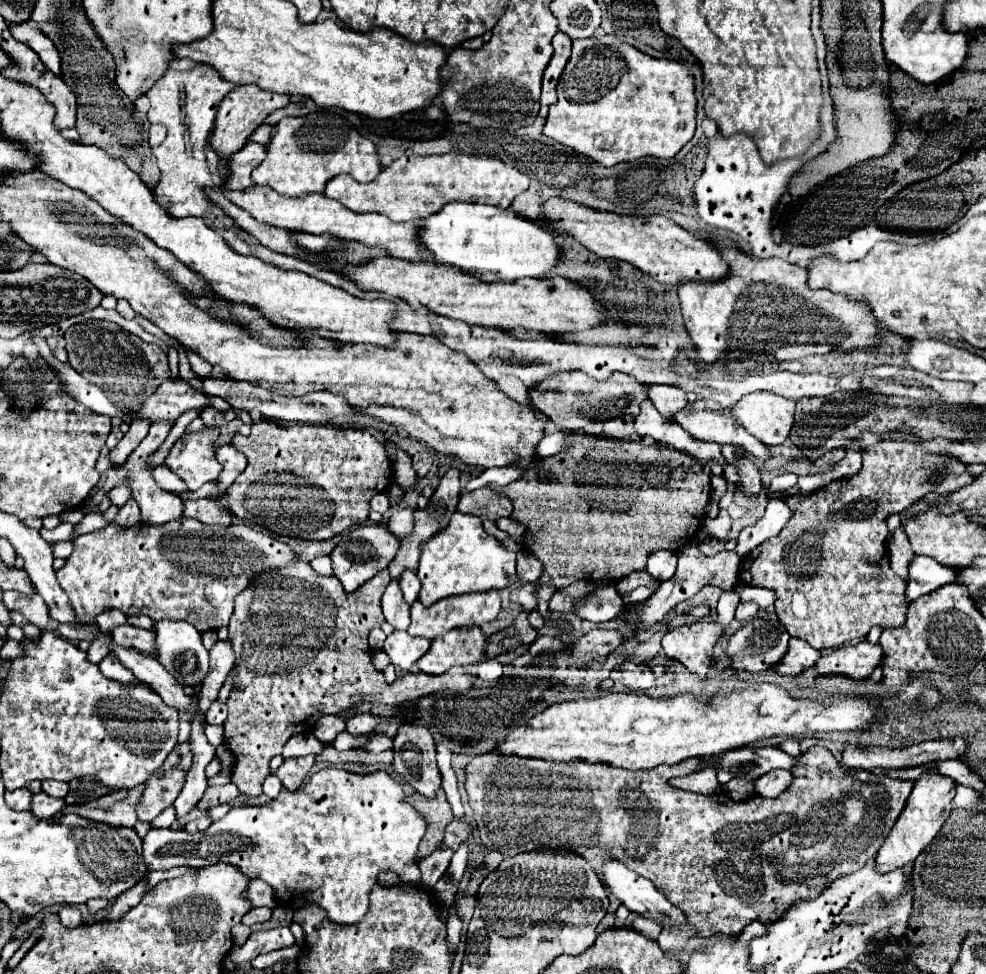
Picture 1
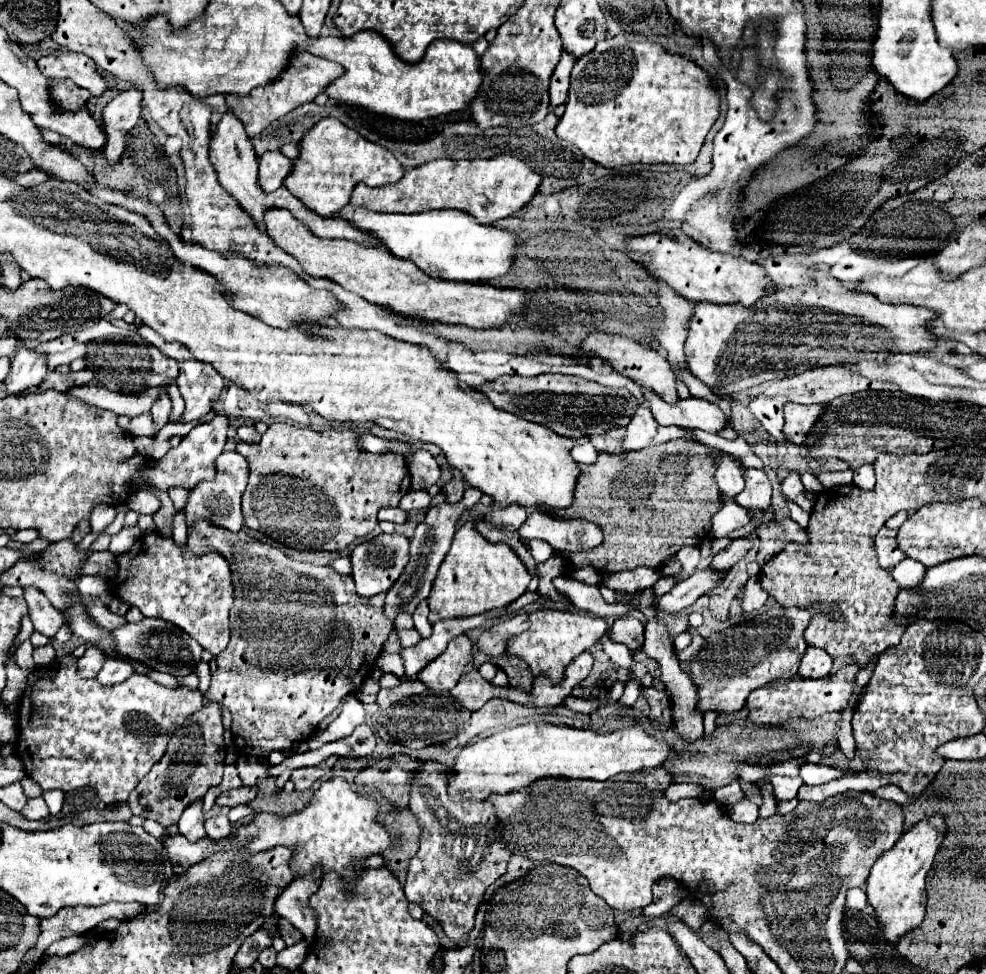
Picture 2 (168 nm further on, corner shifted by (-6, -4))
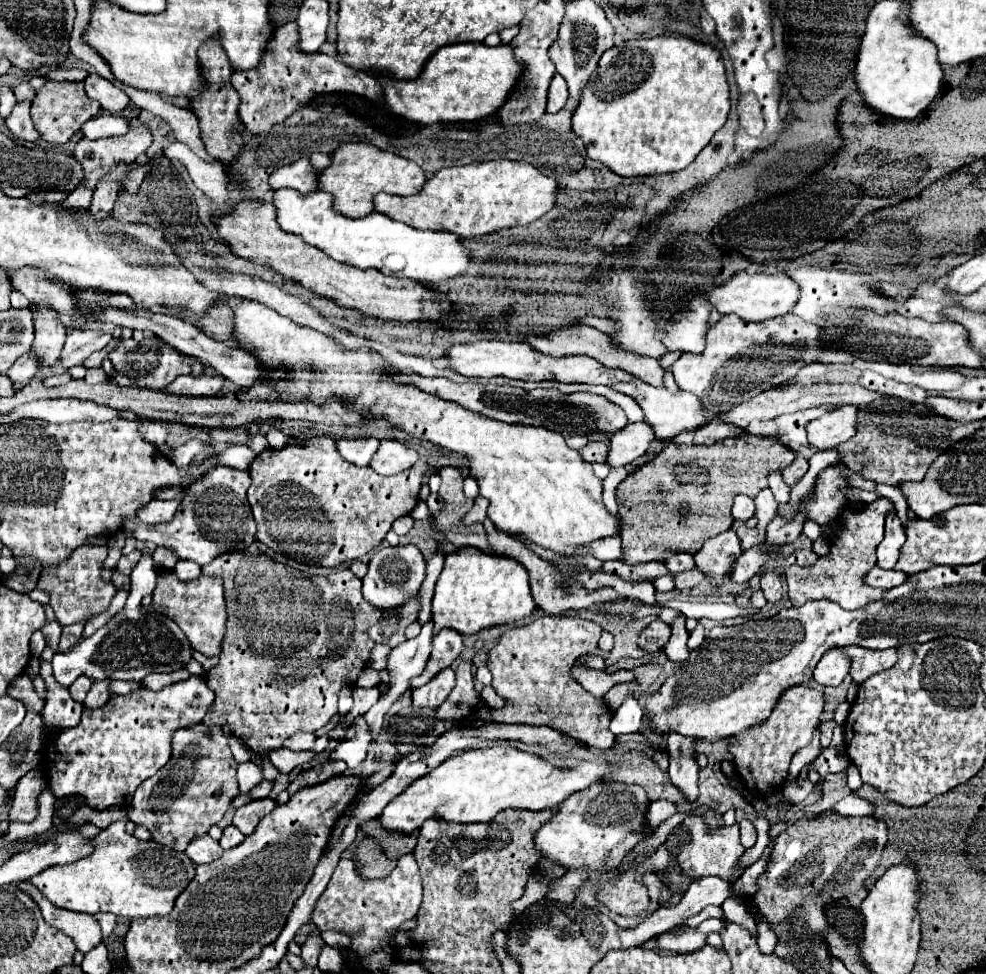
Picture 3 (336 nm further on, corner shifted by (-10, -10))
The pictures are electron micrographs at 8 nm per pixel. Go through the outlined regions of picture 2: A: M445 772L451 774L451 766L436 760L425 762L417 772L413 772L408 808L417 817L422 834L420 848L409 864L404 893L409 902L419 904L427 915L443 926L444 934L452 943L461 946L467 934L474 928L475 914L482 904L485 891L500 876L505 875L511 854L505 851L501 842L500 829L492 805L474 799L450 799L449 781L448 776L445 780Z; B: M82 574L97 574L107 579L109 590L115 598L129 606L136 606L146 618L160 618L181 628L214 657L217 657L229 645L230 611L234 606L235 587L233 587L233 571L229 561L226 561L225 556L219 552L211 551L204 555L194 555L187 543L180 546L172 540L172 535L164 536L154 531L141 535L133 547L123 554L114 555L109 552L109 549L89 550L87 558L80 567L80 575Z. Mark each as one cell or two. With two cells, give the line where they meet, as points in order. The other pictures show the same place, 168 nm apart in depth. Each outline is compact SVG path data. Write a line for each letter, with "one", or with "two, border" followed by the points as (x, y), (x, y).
A: one
B: two, border (116, 555), (114, 558), (116, 572), (113, 577), (107, 579)

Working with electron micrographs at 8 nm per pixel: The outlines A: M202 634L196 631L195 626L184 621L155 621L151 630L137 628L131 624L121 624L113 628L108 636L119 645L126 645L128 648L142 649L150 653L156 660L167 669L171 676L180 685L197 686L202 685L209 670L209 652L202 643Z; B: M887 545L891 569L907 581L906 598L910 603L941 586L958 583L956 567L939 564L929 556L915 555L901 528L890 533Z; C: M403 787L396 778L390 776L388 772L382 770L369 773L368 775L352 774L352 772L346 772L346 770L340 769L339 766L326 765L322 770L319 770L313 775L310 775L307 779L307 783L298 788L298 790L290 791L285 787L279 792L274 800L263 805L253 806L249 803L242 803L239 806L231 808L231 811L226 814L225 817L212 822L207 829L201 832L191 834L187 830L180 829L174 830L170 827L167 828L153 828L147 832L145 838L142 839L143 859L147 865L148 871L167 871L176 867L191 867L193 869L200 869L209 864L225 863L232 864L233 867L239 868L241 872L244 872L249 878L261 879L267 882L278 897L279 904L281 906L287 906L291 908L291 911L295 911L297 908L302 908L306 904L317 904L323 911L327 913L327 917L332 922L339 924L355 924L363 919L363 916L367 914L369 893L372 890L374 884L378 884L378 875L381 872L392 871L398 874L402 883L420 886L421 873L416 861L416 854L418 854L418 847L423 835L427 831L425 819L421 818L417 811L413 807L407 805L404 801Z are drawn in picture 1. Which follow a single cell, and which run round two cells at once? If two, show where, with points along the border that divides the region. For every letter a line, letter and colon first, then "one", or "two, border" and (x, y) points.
A: two, border (151, 629), (154, 636), (155, 656)
B: two, border (915, 555), (907, 565), (907, 581)
C: one

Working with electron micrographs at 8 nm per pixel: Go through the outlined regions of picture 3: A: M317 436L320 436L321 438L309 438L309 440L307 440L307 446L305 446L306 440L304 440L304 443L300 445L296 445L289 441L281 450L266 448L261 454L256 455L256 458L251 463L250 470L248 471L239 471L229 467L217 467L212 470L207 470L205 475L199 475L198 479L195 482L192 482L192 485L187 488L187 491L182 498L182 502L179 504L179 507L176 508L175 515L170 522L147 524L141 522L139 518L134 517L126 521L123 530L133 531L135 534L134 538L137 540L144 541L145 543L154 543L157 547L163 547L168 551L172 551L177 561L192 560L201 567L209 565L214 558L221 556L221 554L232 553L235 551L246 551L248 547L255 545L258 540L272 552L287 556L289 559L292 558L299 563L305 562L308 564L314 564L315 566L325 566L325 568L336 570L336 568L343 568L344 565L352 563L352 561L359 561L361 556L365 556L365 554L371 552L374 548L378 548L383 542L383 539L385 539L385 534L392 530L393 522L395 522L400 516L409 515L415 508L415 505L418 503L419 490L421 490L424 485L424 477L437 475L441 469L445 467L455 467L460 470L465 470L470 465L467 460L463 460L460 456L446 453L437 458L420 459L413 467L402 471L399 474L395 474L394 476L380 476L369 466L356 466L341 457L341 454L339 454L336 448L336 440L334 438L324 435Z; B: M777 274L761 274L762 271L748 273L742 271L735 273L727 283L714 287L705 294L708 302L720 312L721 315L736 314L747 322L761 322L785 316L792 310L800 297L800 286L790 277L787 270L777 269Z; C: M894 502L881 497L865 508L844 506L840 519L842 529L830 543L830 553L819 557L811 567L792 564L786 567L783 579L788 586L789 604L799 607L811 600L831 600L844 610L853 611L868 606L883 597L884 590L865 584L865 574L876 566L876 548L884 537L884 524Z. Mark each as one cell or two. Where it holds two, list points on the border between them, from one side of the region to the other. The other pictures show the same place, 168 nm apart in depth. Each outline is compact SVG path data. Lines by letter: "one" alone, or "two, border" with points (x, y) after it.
A: two, border (248, 471), (250, 485), (246, 490), (246, 498), (256, 525), (255, 536), (257, 539)
B: one
C: one

